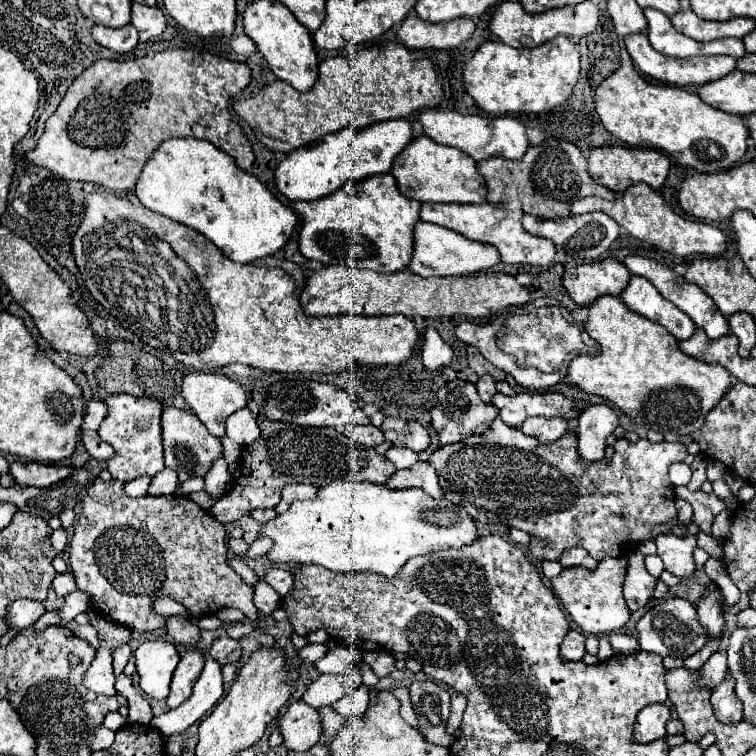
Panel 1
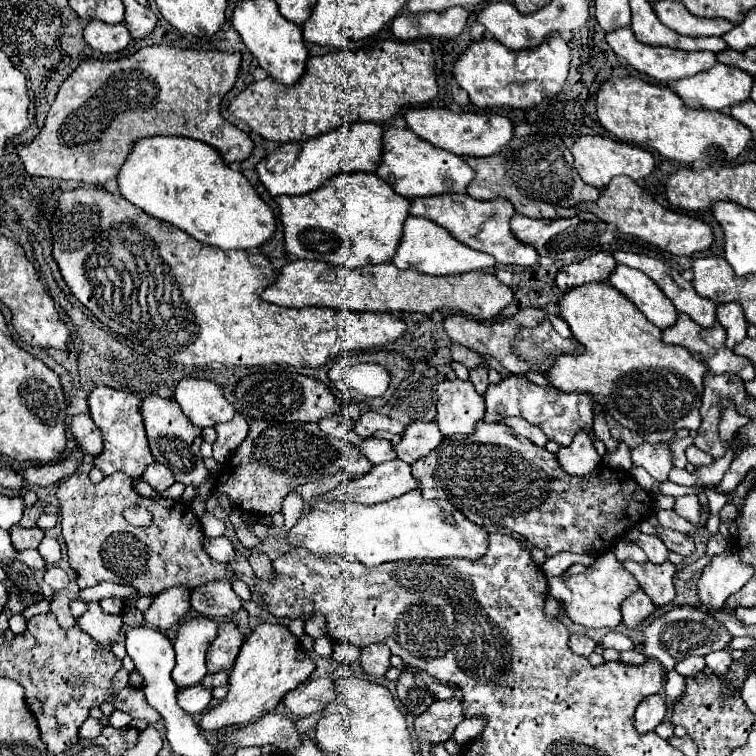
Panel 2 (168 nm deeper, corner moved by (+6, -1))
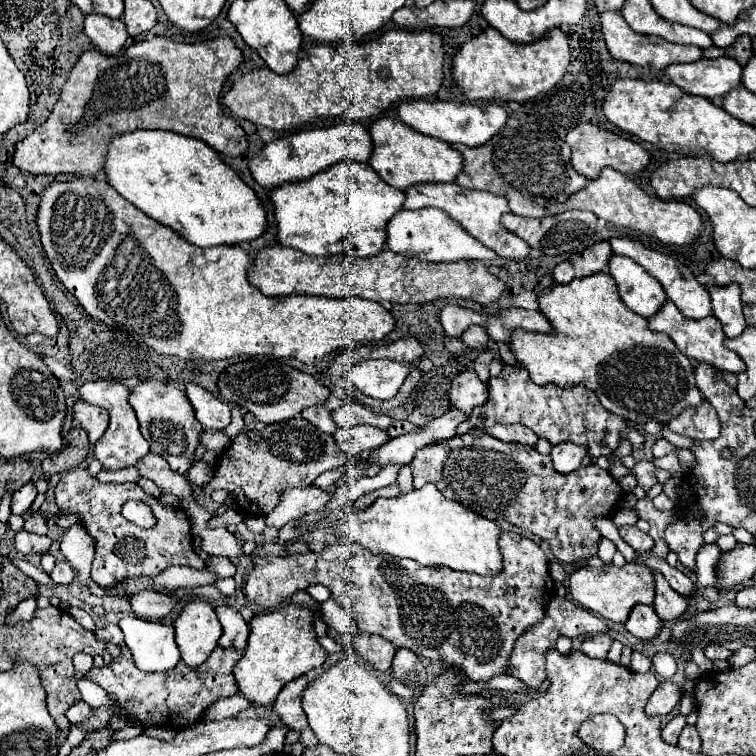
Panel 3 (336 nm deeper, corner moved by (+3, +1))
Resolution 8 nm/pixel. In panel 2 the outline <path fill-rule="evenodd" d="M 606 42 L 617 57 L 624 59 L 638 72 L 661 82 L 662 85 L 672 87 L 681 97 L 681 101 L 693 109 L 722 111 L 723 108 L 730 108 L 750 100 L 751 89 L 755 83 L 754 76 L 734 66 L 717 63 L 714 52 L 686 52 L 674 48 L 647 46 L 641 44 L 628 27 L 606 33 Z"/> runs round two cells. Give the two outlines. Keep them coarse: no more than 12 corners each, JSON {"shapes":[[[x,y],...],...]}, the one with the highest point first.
{"shapes":[[[631,28],[606,42],[638,72],[662,85],[717,64],[709,51],[647,46]],[[714,64],[670,83],[693,109],[750,100],[754,76]]]}

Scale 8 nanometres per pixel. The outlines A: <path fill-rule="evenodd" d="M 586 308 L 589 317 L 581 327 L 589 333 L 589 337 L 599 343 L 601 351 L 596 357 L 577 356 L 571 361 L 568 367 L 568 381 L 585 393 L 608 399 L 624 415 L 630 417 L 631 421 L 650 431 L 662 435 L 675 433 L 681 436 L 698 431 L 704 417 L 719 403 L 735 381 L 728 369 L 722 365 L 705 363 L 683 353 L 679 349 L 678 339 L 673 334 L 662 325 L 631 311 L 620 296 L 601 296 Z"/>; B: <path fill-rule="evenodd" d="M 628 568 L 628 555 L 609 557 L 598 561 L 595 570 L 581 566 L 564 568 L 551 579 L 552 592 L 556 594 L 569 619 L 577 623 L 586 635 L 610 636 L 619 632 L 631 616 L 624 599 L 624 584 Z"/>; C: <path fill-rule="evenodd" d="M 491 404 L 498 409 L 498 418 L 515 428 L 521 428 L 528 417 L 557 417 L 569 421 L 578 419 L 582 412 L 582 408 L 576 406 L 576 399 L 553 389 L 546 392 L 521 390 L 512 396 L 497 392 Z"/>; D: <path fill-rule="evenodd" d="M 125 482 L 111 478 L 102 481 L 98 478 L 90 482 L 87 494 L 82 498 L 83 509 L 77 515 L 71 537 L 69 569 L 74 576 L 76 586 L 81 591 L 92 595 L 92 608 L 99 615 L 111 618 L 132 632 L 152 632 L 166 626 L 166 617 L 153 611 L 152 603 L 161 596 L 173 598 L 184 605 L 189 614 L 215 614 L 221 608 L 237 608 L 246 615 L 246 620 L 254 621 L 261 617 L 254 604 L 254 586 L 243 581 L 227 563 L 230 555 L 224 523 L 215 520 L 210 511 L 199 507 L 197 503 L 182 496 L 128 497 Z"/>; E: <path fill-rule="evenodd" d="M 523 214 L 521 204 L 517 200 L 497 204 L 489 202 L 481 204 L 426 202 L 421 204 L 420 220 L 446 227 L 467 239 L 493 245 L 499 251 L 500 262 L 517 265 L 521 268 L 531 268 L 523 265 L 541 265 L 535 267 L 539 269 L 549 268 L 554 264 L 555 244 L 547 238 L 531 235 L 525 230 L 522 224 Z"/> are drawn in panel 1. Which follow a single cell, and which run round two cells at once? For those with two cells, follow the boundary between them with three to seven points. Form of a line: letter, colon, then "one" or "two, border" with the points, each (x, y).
A: one
B: one
C: one
D: one
E: one

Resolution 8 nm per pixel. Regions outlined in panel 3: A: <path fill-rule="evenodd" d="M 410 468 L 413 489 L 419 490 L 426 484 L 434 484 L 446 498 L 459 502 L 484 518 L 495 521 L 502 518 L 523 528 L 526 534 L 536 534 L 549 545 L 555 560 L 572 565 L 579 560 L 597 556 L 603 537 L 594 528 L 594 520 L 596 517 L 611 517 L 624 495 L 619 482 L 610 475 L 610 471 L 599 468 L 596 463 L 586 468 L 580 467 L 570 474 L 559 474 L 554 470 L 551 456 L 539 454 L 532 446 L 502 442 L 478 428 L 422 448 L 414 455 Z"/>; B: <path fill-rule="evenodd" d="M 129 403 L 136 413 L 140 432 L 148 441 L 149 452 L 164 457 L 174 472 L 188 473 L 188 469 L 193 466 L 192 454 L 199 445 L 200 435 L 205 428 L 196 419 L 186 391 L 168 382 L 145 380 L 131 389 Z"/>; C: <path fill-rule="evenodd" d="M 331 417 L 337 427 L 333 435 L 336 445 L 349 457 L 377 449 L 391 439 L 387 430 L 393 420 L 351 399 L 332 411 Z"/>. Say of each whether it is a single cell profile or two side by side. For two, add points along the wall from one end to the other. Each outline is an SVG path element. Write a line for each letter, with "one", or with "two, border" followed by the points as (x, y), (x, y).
A: one
B: one
C: two, border (337, 427), (366, 423), (386, 430)

